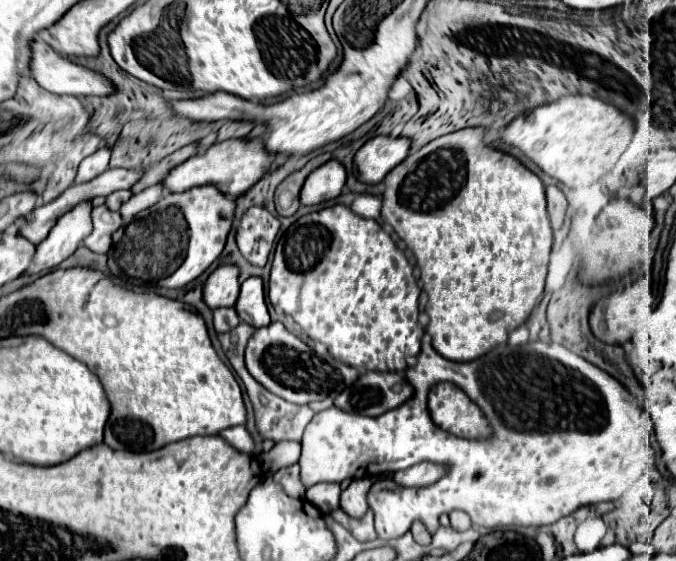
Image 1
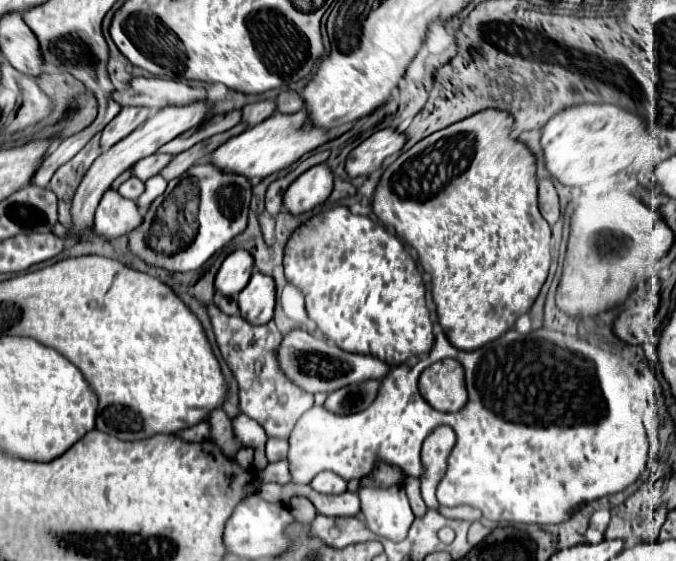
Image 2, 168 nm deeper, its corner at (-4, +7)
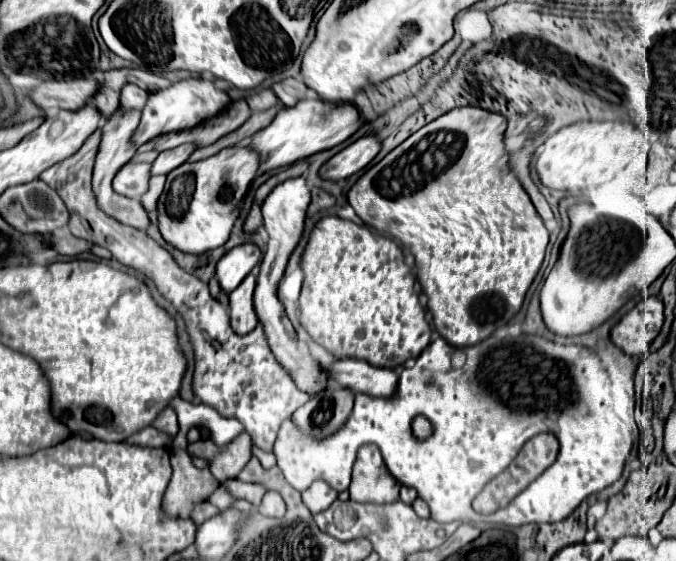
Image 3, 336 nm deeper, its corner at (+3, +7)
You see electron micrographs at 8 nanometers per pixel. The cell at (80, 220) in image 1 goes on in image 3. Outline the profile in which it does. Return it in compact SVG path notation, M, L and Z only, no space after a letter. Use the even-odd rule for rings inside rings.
M191 78L191 80L181 80L171 84L165 90L153 92L149 94L147 106L143 108L143 116L141 116L141 124L135 130L131 144L135 144L135 148L139 148L141 144L161 136L161 134L169 134L169 132L179 132L179 130L187 130L193 128L201 122L205 122L207 118L217 116L225 106L229 104L229 96L221 90L215 88L213 82L203 80L203 78Z

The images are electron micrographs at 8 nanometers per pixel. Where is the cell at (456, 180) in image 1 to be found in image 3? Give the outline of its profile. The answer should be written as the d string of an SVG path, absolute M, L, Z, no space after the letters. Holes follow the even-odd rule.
M465 106L465 108L455 108L443 116L439 116L437 120L425 124L421 130L417 130L415 134L411 134L405 142L401 142L395 150L391 150L381 162L377 162L375 166L371 166L359 180L357 184L349 190L347 198L349 204L355 208L357 216L369 224L371 228L375 228L377 232L389 232L393 238L397 238L401 242L403 248L407 248L413 258L415 264L419 268L419 282L429 298L429 310L433 314L433 324L435 330L453 346L473 346L485 338L489 338L497 328L505 326L519 310L521 304L525 300L525 294L533 282L533 278L537 276L543 258L545 258L545 248L549 244L549 232L543 226L543 220L539 218L537 210L533 208L527 192L523 190L521 182L517 182L517 176L511 172L511 164L509 164L509 154L505 150L503 144L503 134L507 128L507 118L497 114L497 112L489 112L489 110L481 110L477 106Z

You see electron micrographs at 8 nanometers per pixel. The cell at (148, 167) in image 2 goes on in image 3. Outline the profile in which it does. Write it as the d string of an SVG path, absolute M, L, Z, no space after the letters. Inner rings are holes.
M181 144L181 146L177 146L177 148L173 148L173 150L161 152L161 154L153 160L153 164L151 164L151 176L155 176L155 174L167 174L167 172L171 172L173 168L181 166L181 164L189 158L189 154L191 154L193 150L195 150L193 144Z

